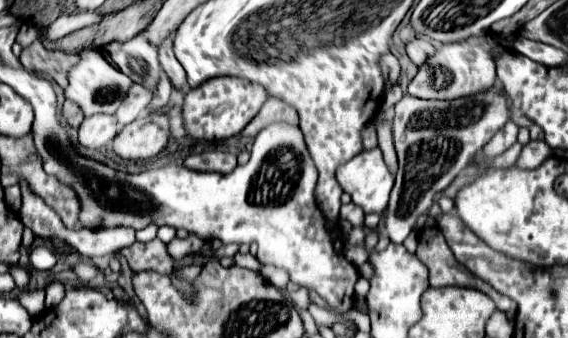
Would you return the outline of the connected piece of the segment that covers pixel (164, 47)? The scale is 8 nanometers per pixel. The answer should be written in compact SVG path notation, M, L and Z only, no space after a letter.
M173 33L167 35L167 39L159 45L159 63L161 63L163 71L169 75L171 83L177 89L181 89L181 85L185 83L185 71L183 71L181 63L173 55Z

